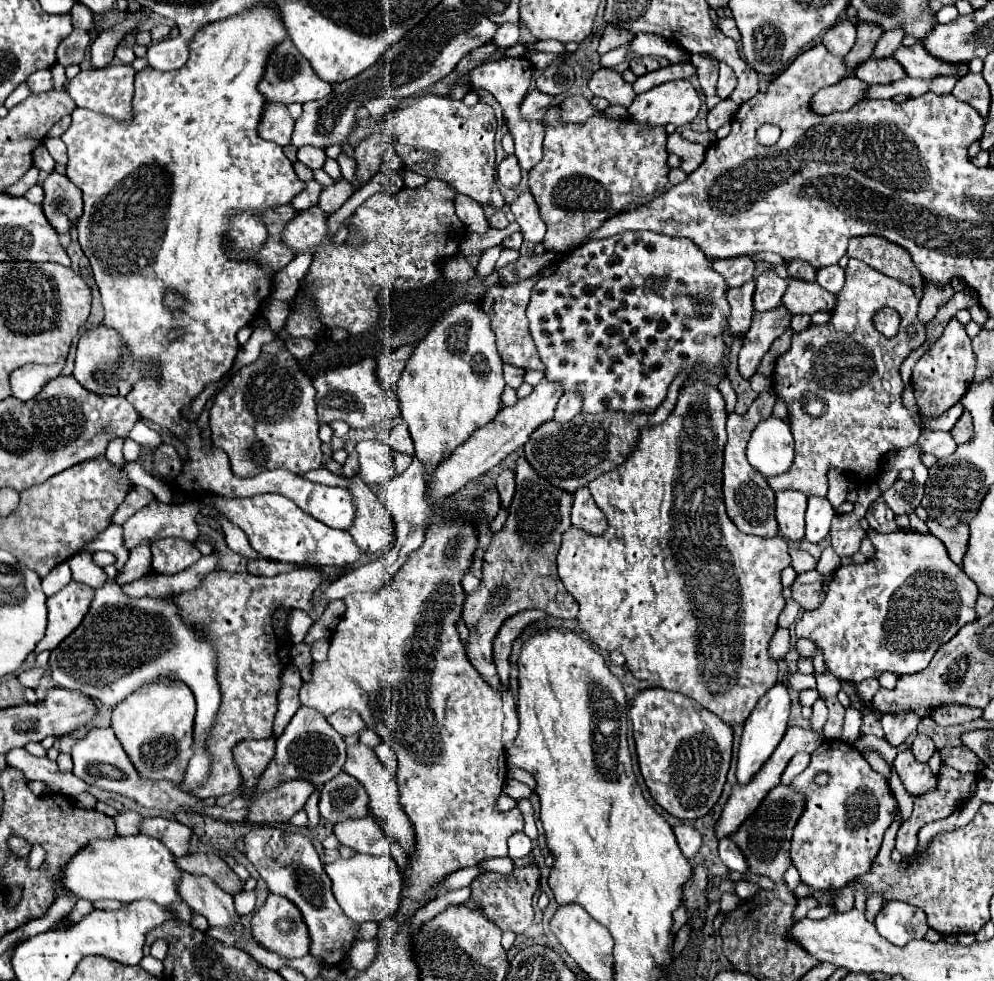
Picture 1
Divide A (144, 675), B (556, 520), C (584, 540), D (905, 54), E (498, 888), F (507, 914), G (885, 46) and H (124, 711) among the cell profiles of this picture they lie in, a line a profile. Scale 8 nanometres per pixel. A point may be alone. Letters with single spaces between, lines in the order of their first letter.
A
B
C
D
E F
G
H

